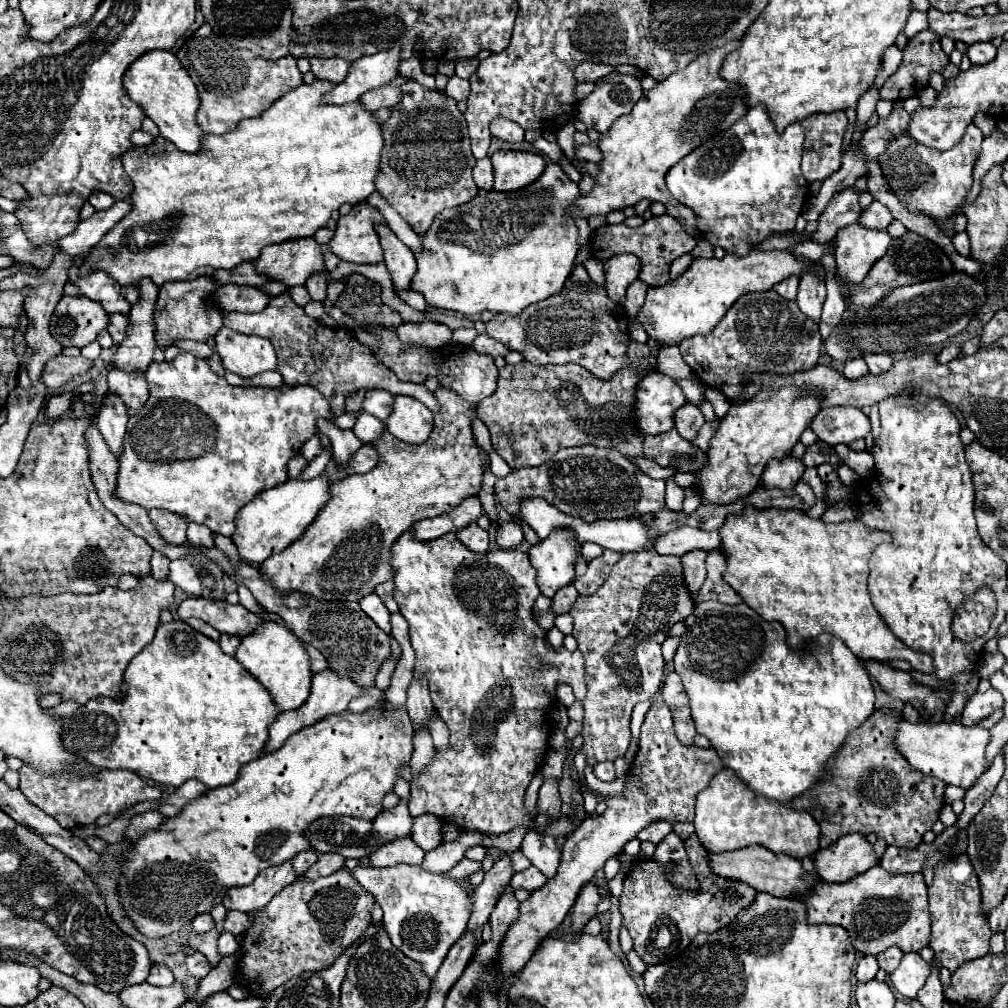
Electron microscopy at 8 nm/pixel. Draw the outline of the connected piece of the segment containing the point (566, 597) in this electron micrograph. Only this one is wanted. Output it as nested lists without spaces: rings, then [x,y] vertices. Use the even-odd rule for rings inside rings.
[[[565,585],[565,587],[561,587],[555,595],[553,595],[553,615],[561,615],[561,613],[569,613],[569,609],[573,607],[573,603],[575,603],[575,599],[579,597],[579,593],[577,593],[577,589],[573,587],[573,585]]]

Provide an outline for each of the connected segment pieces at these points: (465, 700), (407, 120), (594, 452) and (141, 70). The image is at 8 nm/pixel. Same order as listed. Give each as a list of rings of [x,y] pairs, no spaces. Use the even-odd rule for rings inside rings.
[[[405,531],[393,543],[389,563],[391,563],[393,571],[395,571],[395,577],[393,577],[395,591],[393,591],[393,595],[395,595],[395,601],[399,605],[401,615],[409,623],[409,637],[411,637],[411,645],[413,645],[415,655],[417,655],[413,677],[421,679],[425,675],[425,679],[429,681],[429,691],[431,691],[435,711],[441,715],[441,719],[447,723],[447,729],[449,729],[449,747],[445,751],[437,751],[423,773],[413,775],[411,797],[409,797],[409,813],[413,817],[423,815],[423,813],[431,813],[431,815],[437,815],[439,819],[443,819],[445,823],[457,825],[459,829],[465,829],[465,827],[467,829],[479,829],[479,831],[489,833],[489,835],[499,835],[499,833],[515,829],[515,827],[533,825],[533,815],[525,809],[525,789],[527,789],[529,781],[533,779],[533,775],[543,765],[543,759],[545,759],[545,753],[547,753],[547,739],[551,735],[549,715],[551,715],[551,707],[555,703],[555,685],[563,681],[563,683],[572,686],[577,700],[583,701],[586,697],[585,659],[583,659],[581,651],[569,653],[567,649],[553,651],[553,649],[547,647],[545,631],[533,621],[533,615],[531,615],[531,607],[533,607],[533,601],[539,595],[539,587],[535,583],[535,569],[531,567],[529,557],[523,551],[509,549],[509,551],[473,553],[467,547],[463,547],[461,541],[457,541],[455,535],[443,535],[439,539],[433,539],[431,543],[421,543],[419,539],[413,539],[413,535],[409,535],[409,531]]]
[[[407,81],[401,85],[403,103],[391,107],[391,117],[383,123],[383,151],[381,151],[381,171],[377,173],[377,191],[397,209],[397,213],[415,229],[417,235],[425,235],[435,215],[447,207],[459,207],[477,195],[477,185],[473,183],[471,171],[475,167],[475,157],[471,153],[467,123],[457,103],[445,93],[431,91],[417,81]]]
[[[581,445],[557,451],[553,459],[539,467],[525,467],[509,473],[505,479],[495,483],[495,495],[511,517],[517,517],[521,499],[543,497],[547,503],[557,503],[561,513],[579,519],[625,519],[631,515],[645,515],[663,509],[665,481],[647,477],[619,451]]]
[[[149,51],[141,59],[135,59],[129,71],[125,73],[125,89],[133,103],[141,105],[149,119],[153,119],[159,127],[159,133],[173,141],[185,153],[197,153],[201,145],[203,131],[195,123],[195,113],[199,109],[197,89],[181,67],[179,59],[171,51]]]

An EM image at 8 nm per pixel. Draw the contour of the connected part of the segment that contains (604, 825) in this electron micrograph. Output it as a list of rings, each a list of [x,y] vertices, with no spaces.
[[[655,699],[641,727],[639,751],[627,771],[627,789],[621,797],[607,797],[607,809],[601,815],[585,819],[571,835],[567,835],[557,875],[521,903],[519,917],[501,941],[501,971],[505,971],[505,979],[513,977],[523,969],[523,965],[535,953],[539,941],[563,923],[581,887],[597,875],[597,871],[605,865],[607,859],[617,857],[623,845],[635,839],[641,829],[655,821],[691,823],[697,793],[703,791],[721,769],[723,761],[719,759],[715,749],[701,749],[695,745],[685,747],[683,743],[677,743],[671,711],[663,703],[663,699]]]

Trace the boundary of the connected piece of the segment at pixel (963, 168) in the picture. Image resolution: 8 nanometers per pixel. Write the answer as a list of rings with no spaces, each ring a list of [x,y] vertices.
[[[973,123],[967,127],[961,143],[957,143],[949,151],[929,149],[907,135],[897,135],[897,139],[889,141],[885,155],[881,155],[879,159],[879,165],[891,191],[899,197],[899,201],[907,203],[909,211],[929,215],[937,221],[945,221],[957,213],[965,191],[969,191],[969,187],[973,185],[973,165],[981,151],[981,141],[983,133]]]

